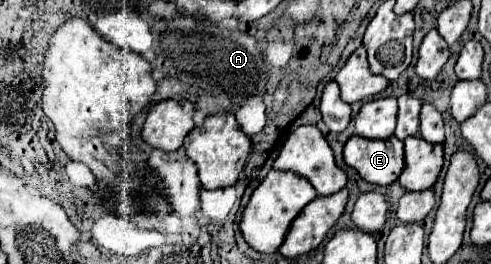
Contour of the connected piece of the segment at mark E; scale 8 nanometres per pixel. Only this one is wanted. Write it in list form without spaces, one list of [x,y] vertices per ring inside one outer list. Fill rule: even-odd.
[[[352,136],[344,146],[344,160],[356,168],[366,182],[388,186],[404,168],[404,144],[396,136],[390,140]]]

